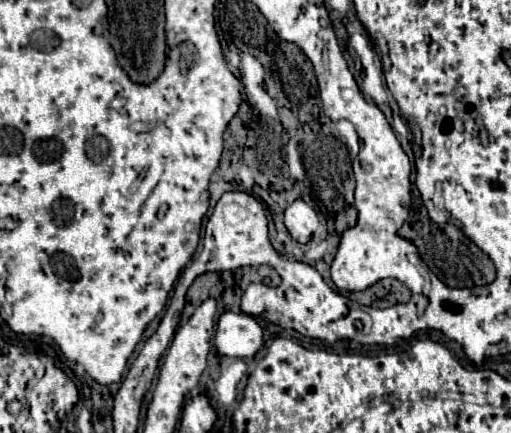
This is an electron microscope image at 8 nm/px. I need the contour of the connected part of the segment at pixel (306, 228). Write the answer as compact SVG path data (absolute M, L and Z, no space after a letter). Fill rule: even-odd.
M299 198L285 210L285 226L293 240L305 244L311 238L311 234L317 230L319 218L315 210Z

